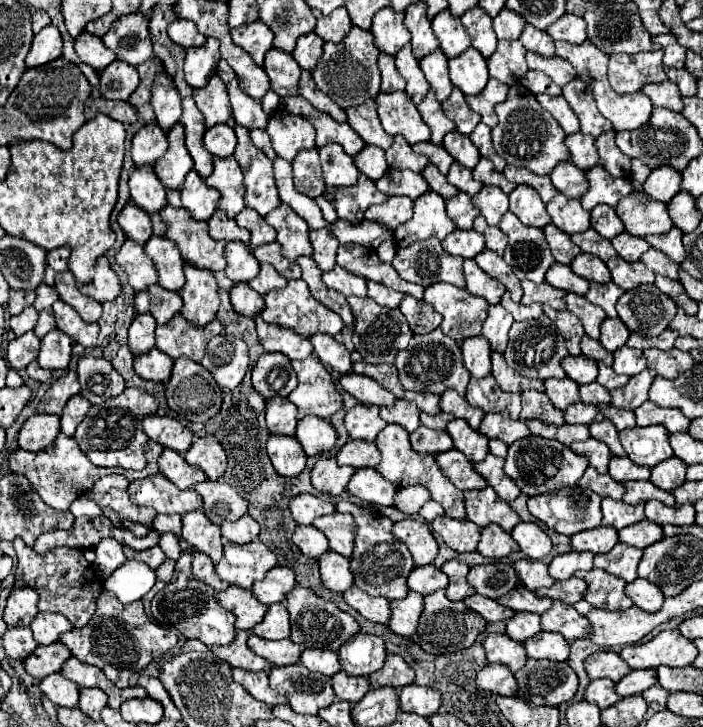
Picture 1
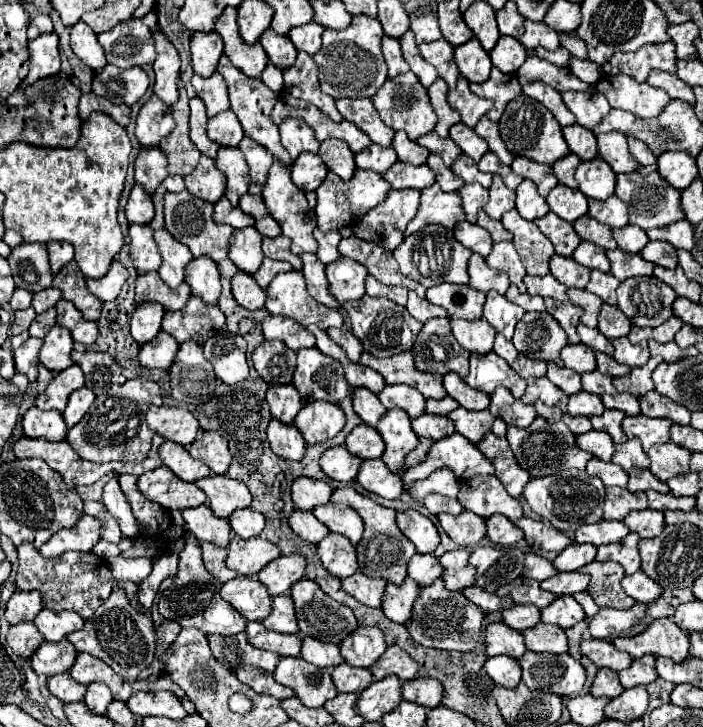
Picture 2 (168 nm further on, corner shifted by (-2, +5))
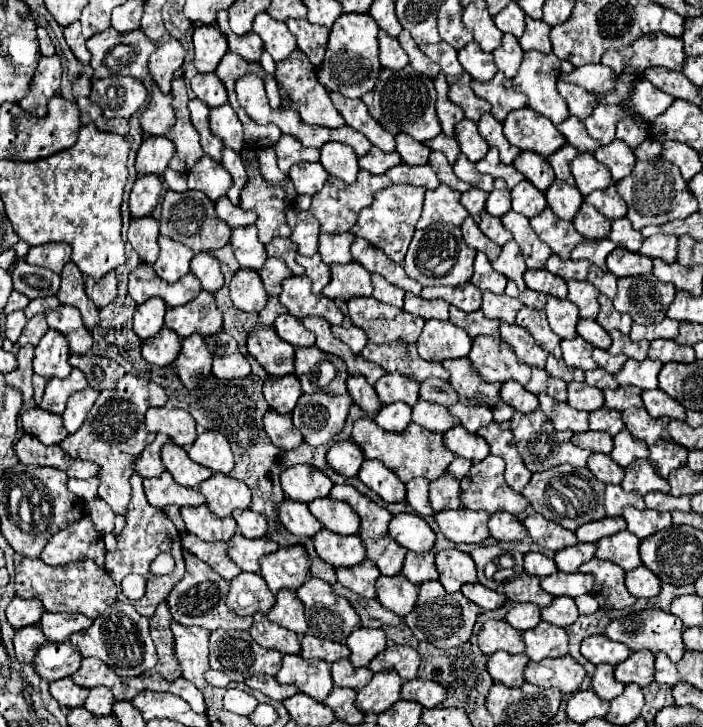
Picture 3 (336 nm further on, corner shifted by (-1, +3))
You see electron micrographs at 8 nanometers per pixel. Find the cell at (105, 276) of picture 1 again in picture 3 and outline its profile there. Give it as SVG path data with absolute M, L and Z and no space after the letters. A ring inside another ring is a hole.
M115 271L107 273L101 281L93 281L93 283L87 277L85 279L85 291L87 291L87 295L91 295L91 299L93 299L93 303L97 307L105 307L107 303L115 301L115 297L117 297L117 277L115 277Z

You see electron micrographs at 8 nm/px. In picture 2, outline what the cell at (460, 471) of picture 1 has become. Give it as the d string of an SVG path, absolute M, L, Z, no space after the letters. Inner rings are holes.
M452 433L452 437L444 437L432 445L430 455L424 463L408 469L402 475L404 493L408 493L416 481L426 479L432 471L440 467L450 467L458 479L470 479L474 475L494 473L492 463L480 453L476 445L472 445L460 433Z

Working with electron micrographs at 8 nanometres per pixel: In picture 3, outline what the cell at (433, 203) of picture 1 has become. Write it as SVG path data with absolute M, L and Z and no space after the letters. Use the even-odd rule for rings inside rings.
M443 183L437 189L427 191L423 213L421 213L421 219L417 221L417 229L425 229L437 221L461 225L469 213L459 199L461 199L461 193Z

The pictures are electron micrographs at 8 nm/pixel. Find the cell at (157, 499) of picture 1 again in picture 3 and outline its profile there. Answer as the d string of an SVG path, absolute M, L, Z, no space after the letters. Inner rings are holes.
M167 471L159 477L143 479L143 487L145 487L147 501L157 509L165 509L169 505L199 507L205 503L203 495L197 489L189 489L175 483L175 479Z

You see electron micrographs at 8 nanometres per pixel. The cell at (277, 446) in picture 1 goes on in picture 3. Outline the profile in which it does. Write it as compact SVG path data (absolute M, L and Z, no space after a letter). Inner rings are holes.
M267 411L267 415L263 417L263 425L265 425L265 431L271 439L271 443L279 449L285 449L285 451L293 451L295 447L299 447L303 443L303 435L301 431L293 425L291 421L291 415L281 415L277 411Z

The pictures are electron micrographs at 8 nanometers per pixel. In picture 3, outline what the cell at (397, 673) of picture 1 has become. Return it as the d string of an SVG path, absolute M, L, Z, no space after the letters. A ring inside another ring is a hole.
M389 645L383 655L377 655L371 663L369 669L373 673L383 673L383 671L397 671L403 681L415 679L417 677L417 667L419 667L419 655L413 647L409 645Z

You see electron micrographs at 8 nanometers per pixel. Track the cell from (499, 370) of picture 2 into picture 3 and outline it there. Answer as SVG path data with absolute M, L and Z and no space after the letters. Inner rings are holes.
M473 339L469 361L477 375L487 383L505 383L513 379L525 385L531 375L531 367L523 367L523 363L517 363L511 347L507 347L501 339Z

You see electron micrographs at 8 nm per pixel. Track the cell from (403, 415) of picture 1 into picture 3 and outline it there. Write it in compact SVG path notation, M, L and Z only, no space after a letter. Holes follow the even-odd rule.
M383 375L383 379L375 383L375 391L383 405L403 401L413 407L419 401L419 385L407 379L407 375Z

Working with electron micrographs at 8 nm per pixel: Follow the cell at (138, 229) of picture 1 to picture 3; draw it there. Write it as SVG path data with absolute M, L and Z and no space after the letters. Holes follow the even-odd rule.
M141 175L137 177L131 197L129 197L129 209L133 217L149 217L159 201L161 195L161 179L159 177L149 177Z

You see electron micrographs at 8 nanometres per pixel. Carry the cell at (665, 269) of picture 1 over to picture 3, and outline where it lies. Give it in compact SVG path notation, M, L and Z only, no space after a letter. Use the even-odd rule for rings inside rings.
M653 235L647 237L643 247L639 249L641 255L651 259L661 259L665 263L675 263L677 259L677 239L675 235Z

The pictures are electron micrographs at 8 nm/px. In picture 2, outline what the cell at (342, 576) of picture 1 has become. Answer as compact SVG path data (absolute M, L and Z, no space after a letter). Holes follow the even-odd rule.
M328 533L320 543L318 543L318 557L322 565L336 575L338 579L350 577L356 573L356 547L348 541L348 537Z

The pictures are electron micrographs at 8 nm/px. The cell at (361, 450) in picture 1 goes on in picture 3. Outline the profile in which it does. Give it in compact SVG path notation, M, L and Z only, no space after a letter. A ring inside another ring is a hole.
M357 419L353 425L351 439L359 445L365 459L377 459L385 467L389 467L403 483L407 483L413 477L425 477L425 479L439 479L447 465L455 459L451 451L443 447L443 435L433 431L423 431L423 427L411 423L407 431L403 433L387 433L373 419Z

